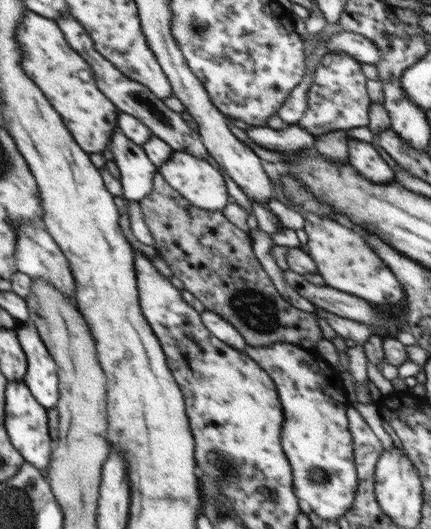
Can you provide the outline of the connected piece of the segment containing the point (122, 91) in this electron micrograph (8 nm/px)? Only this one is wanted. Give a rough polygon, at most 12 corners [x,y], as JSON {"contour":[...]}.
{"contour":[[75,18],[55,20],[97,86],[174,151],[207,160],[198,132],[95,48]]}

